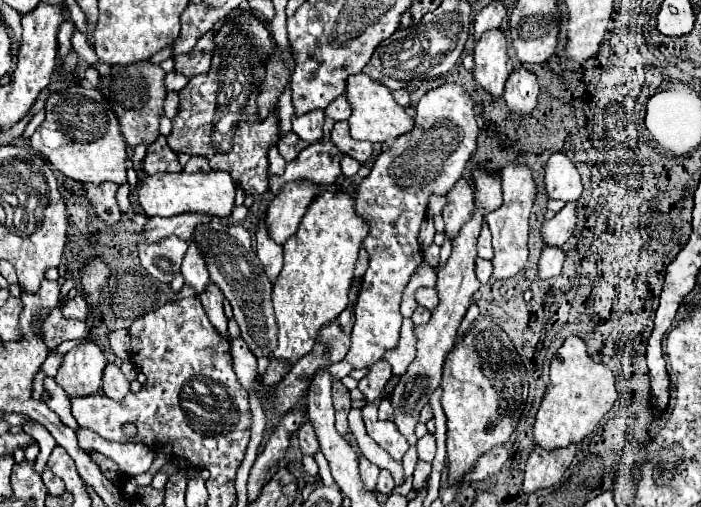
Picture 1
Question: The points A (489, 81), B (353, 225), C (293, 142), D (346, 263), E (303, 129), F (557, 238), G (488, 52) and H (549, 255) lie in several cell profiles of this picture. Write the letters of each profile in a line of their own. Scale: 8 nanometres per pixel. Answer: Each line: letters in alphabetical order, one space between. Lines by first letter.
A G
B D
C
E
F
H

